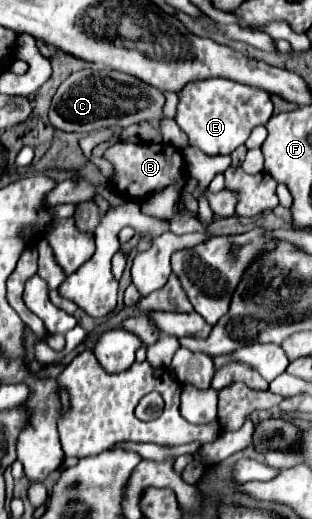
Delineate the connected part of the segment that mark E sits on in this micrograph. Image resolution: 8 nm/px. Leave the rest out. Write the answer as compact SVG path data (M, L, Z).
M223 77L191 81L177 91L177 97L175 121L189 137L189 145L205 155L231 155L239 145L245 145L253 127L265 125L273 115L273 103L267 91Z

